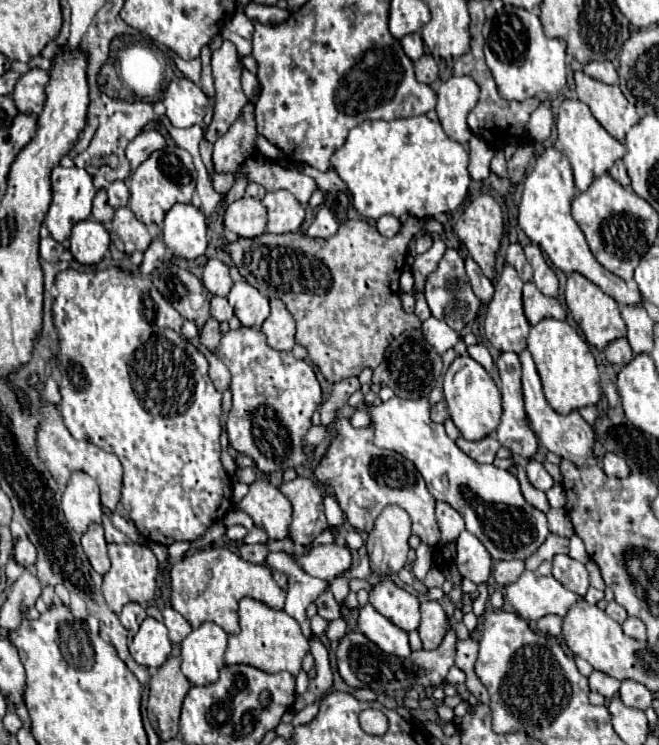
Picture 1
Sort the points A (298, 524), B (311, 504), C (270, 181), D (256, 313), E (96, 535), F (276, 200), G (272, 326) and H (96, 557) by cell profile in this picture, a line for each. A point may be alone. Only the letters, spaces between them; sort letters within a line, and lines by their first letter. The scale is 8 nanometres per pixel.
A B
C
D
E H
F
G

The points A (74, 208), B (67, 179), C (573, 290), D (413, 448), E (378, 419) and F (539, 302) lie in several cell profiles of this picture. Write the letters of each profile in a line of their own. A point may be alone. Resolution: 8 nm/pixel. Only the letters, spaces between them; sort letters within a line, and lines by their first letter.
A B
C
D E
F

